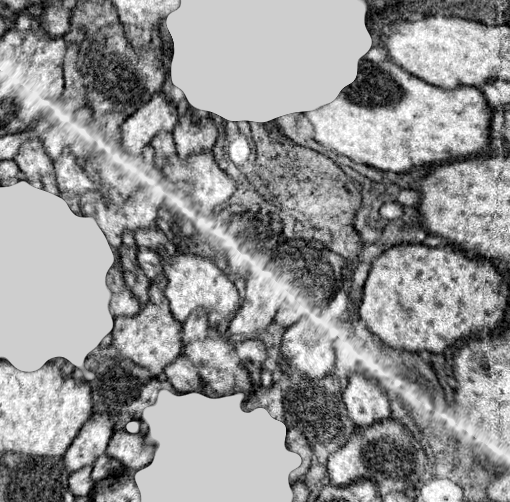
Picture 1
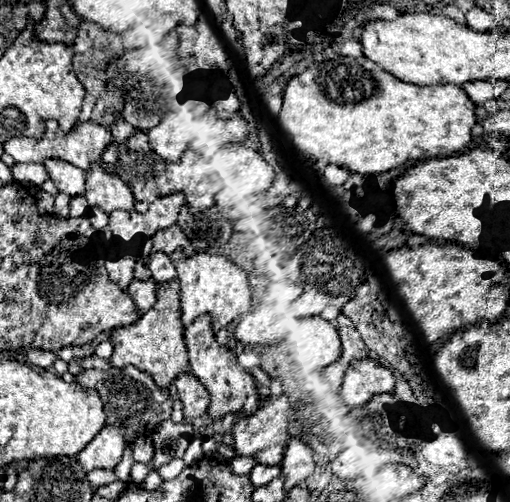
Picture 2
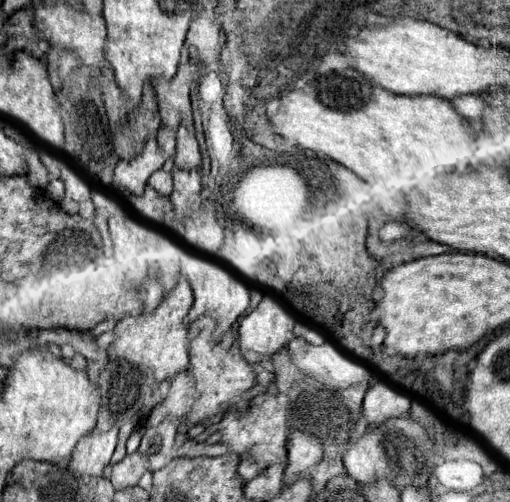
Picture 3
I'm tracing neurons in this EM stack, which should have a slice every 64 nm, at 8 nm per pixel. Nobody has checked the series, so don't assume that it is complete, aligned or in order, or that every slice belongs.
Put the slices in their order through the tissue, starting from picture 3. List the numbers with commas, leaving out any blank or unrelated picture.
3, 2, 1

